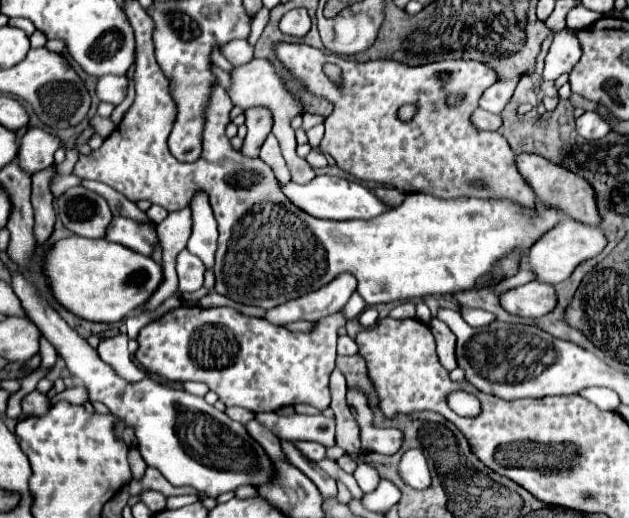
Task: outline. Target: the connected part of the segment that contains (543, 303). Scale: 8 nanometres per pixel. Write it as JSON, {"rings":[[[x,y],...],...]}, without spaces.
{"rings":[[[538,280],[502,294],[504,310],[522,318],[540,318],[552,312],[556,308],[556,302],[558,302],[558,296],[554,286]]]}

